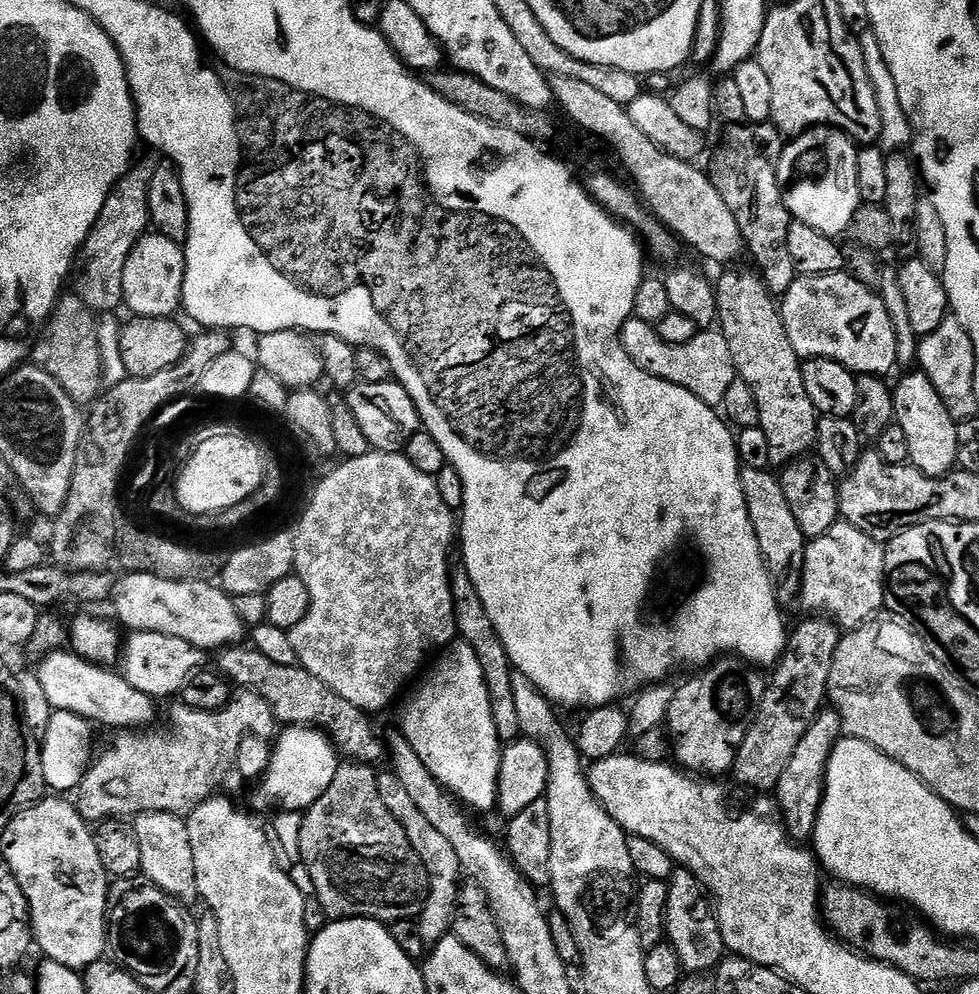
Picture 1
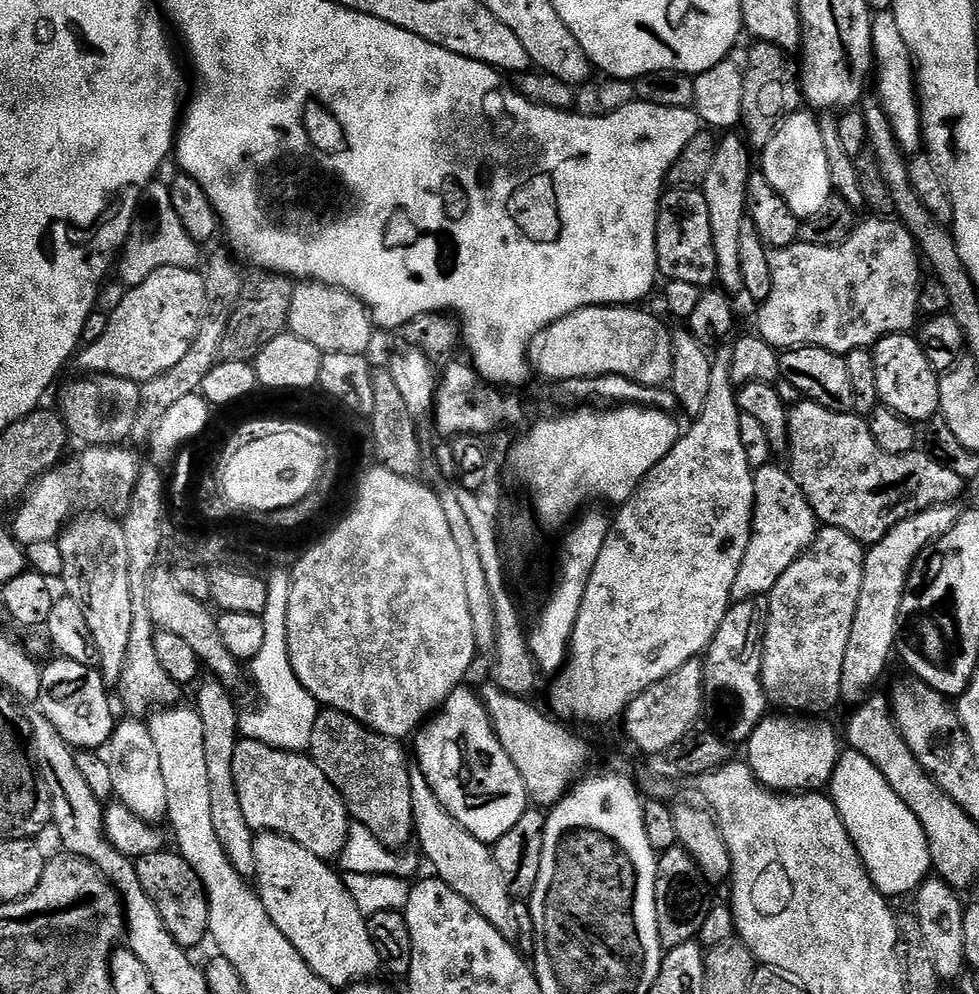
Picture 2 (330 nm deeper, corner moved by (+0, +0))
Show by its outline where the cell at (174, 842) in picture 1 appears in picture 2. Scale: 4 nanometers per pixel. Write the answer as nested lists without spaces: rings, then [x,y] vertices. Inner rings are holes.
[[[124,718],[113,727],[108,741],[98,749],[102,762],[110,770],[110,782],[115,799],[148,825],[163,821],[168,815],[166,782],[162,779],[162,765],[154,738],[150,738],[147,723],[140,718]]]

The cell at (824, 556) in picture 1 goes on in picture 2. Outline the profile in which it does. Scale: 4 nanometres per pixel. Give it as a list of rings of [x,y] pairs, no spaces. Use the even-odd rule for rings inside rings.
[[[827,526],[817,531],[812,544],[778,578],[766,597],[768,625],[764,631],[764,653],[760,681],[773,709],[788,714],[807,714],[820,718],[841,703],[842,661],[846,658],[846,646],[850,643],[850,626],[854,626],[854,610],[858,610],[858,594],[862,594],[862,570],[865,545],[846,530]]]

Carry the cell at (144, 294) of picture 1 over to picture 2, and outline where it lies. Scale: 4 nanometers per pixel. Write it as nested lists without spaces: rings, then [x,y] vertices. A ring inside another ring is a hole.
[[[166,266],[162,270],[154,270],[146,282],[125,291],[122,304],[107,317],[105,333],[93,344],[79,349],[78,360],[80,356],[83,371],[98,376],[121,376],[137,382],[166,374],[166,370],[170,370],[170,366],[176,365],[186,350],[190,350],[190,342],[194,342],[200,317],[204,315],[205,298],[204,277],[196,268]]]

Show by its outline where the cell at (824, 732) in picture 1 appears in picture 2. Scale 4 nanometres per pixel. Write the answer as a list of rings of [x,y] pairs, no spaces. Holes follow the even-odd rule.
[[[959,503],[939,504],[922,510],[898,522],[898,526],[891,528],[878,543],[865,551],[862,594],[858,594],[858,610],[854,610],[854,626],[850,626],[850,643],[846,646],[846,658],[842,661],[840,699],[845,705],[861,703],[887,670],[888,659],[896,652],[898,610],[908,585],[908,575],[926,550],[931,549],[946,534],[946,530],[954,526],[954,522],[958,522],[961,511]]]

